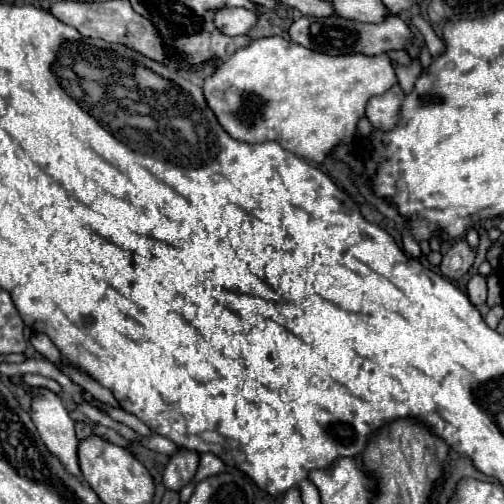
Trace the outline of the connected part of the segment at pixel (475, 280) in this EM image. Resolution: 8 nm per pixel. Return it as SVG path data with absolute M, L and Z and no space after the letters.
M471 276L469 284L467 284L467 294L469 294L469 300L475 304L475 306L481 306L485 304L487 300L487 284L485 284L485 276Z

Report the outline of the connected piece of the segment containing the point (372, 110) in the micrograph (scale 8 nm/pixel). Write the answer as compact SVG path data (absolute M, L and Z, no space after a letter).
M395 84L395 86L389 88L385 94L373 96L373 98L367 102L365 116L367 116L367 120L373 124L373 128L391 130L391 128L397 124L403 96L405 96L405 94L403 94L401 86Z

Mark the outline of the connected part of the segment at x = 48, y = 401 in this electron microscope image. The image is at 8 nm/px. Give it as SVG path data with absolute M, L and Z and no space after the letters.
M35 388L33 404L31 404L31 418L33 424L49 448L53 456L57 456L63 468L71 474L81 478L79 460L77 460L77 438L75 438L75 422L69 418L61 398L45 388Z

